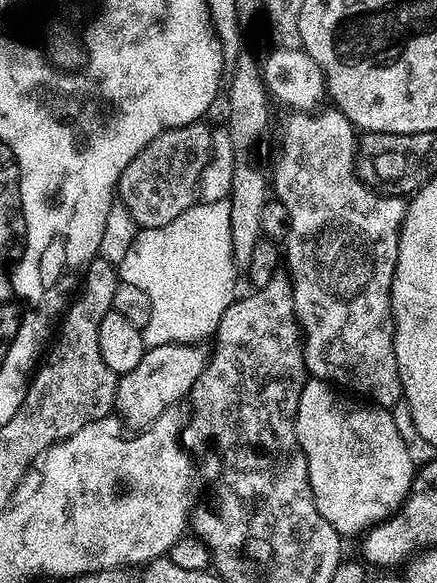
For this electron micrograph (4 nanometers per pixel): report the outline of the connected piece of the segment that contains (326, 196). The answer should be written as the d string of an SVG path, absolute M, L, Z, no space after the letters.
M323 109L317 110L315 113L311 111L295 111L288 113L288 116L280 123L280 144L276 147L276 156L272 159L272 171L270 170L270 187L274 192L275 198L282 201L282 205L286 205L286 213L290 213L292 218L290 224L290 243L294 246L300 247L296 251L296 255L305 263L308 267L296 267L293 271L290 271L290 278L292 281L292 296L294 297L294 305L296 306L296 319L300 322L300 329L302 332L302 338L304 340L304 364L308 366L308 373L311 378L323 379L325 383L331 383L337 388L343 389L345 392L351 393L353 396L365 395L365 400L371 401L375 406L382 407L385 409L391 409L395 403L402 399L402 388L400 385L400 378L398 377L398 361L394 357L394 329L396 324L392 321L392 282L394 281L394 269L396 268L396 262L398 261L398 241L400 240L400 226L404 220L404 215L408 211L408 204L399 195L389 195L387 193L381 193L379 190L367 187L364 182L356 175L356 148L358 146L358 131L357 128L353 127L351 121L335 109L329 109L329 111L322 111Z

